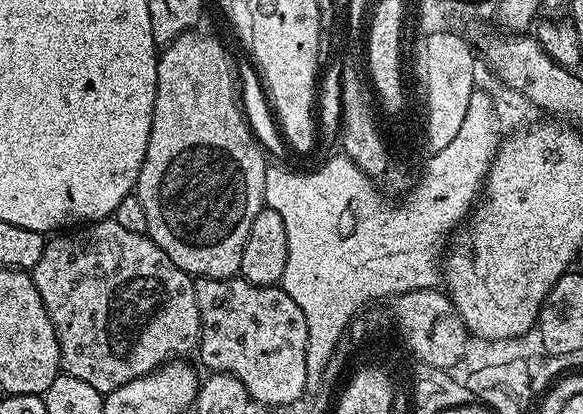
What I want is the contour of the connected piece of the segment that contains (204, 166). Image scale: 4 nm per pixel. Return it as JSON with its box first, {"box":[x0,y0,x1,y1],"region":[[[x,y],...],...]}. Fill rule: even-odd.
{"box":[136,31,268,279],"region":[[[199,31],[181,33],[175,41],[170,42],[158,55],[158,82],[156,83],[156,103],[152,115],[152,131],[148,135],[148,151],[144,155],[144,163],[140,167],[140,175],[136,186],[136,196],[140,199],[140,207],[144,207],[144,216],[148,219],[146,233],[154,240],[156,247],[180,267],[180,271],[189,273],[191,278],[211,277],[224,279],[235,276],[240,270],[240,259],[244,255],[244,243],[248,239],[248,231],[252,231],[252,219],[264,207],[266,199],[266,171],[268,157],[264,152],[250,125],[246,121],[246,112],[242,110],[242,94],[238,83],[235,62],[230,61],[226,49],[214,37],[205,37]]]}

